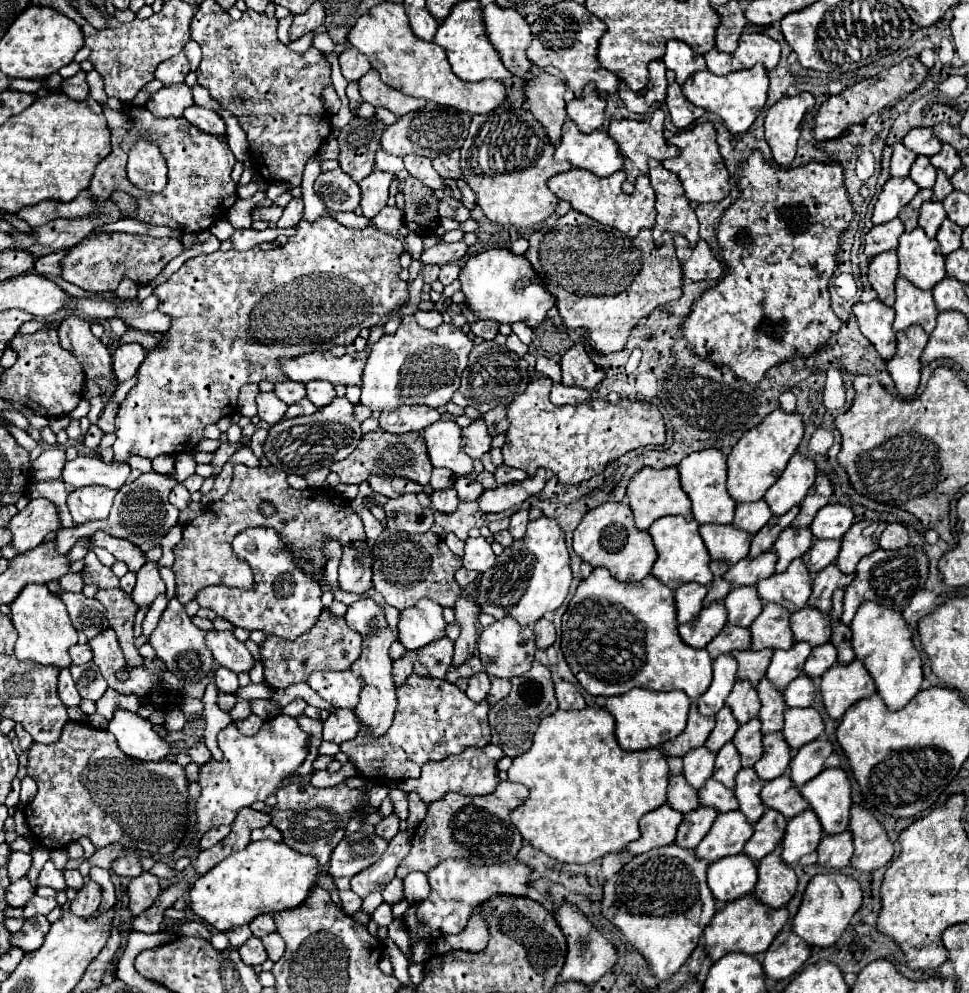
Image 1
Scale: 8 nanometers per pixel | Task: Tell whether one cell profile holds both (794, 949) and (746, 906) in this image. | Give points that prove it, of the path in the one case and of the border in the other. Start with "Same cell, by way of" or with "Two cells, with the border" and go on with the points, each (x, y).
Two cells, with the border (760, 958), (763, 957), (763, 953), (766, 952), (766, 950), (769, 948), (769, 945), (774, 941), (774, 938), (783, 930)

